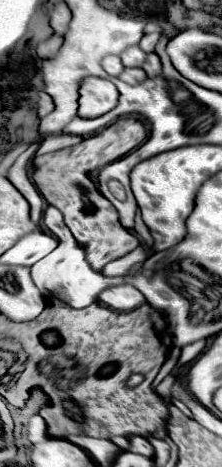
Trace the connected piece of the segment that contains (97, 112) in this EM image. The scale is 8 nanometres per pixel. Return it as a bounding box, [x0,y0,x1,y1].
[78,77,116,117]

